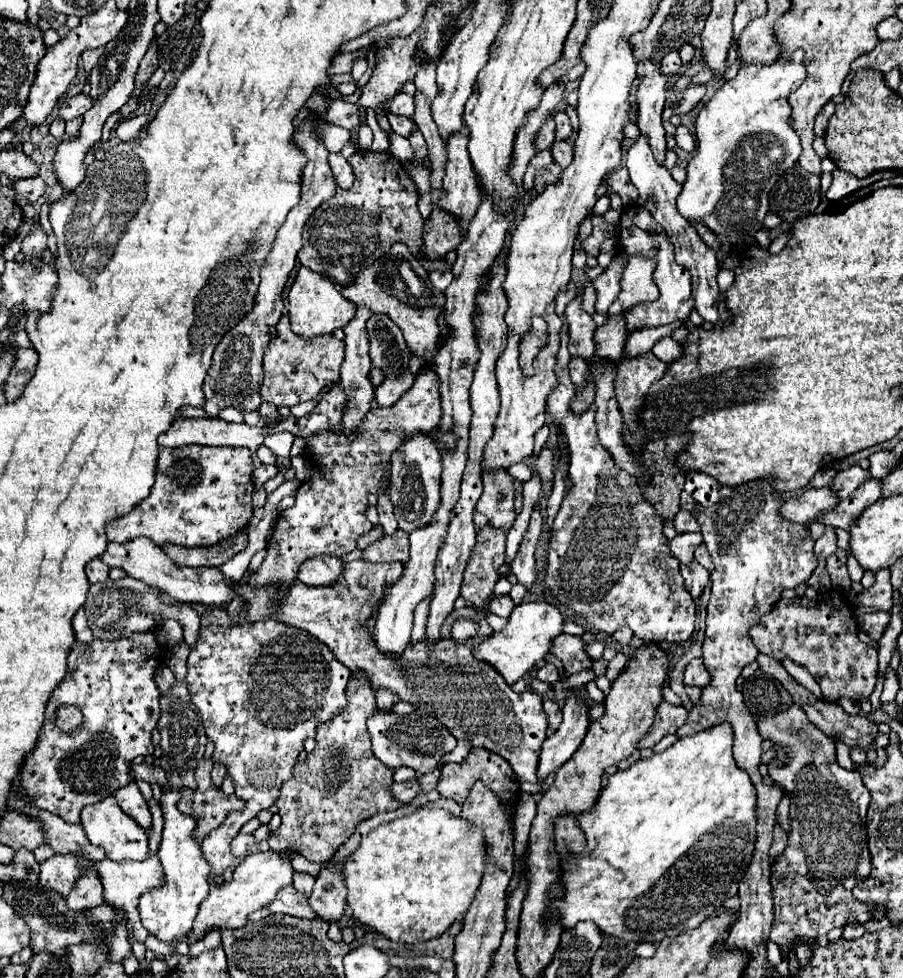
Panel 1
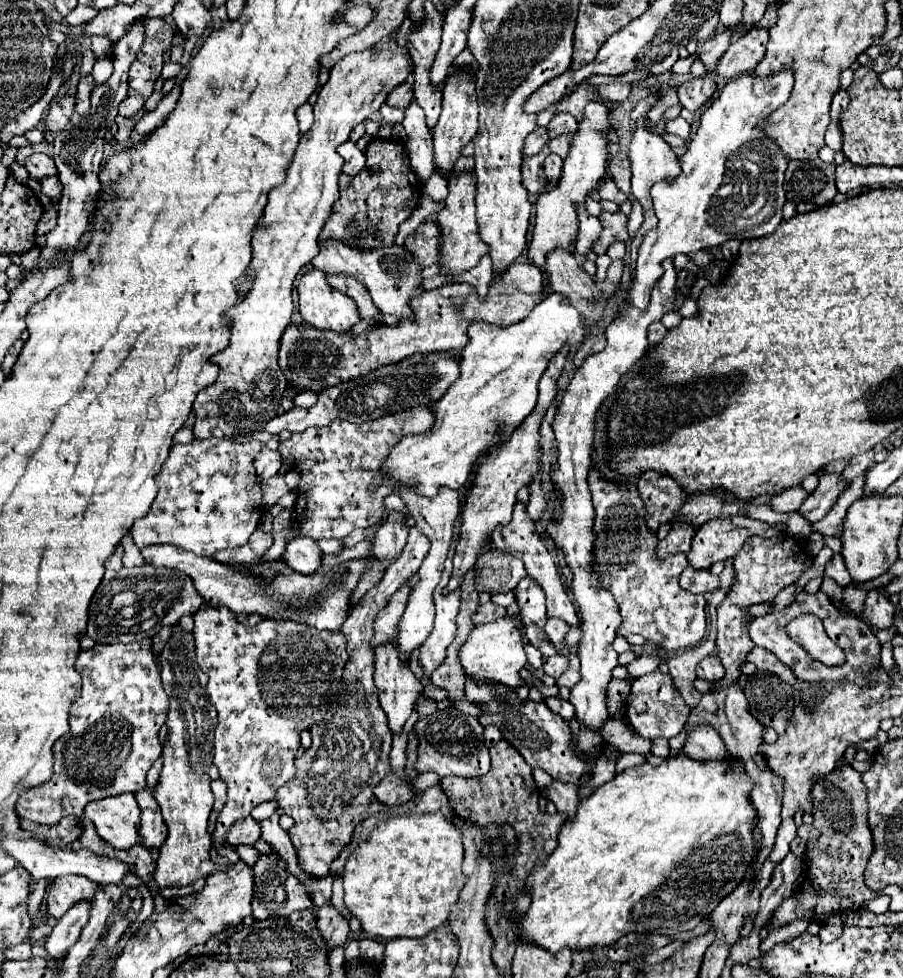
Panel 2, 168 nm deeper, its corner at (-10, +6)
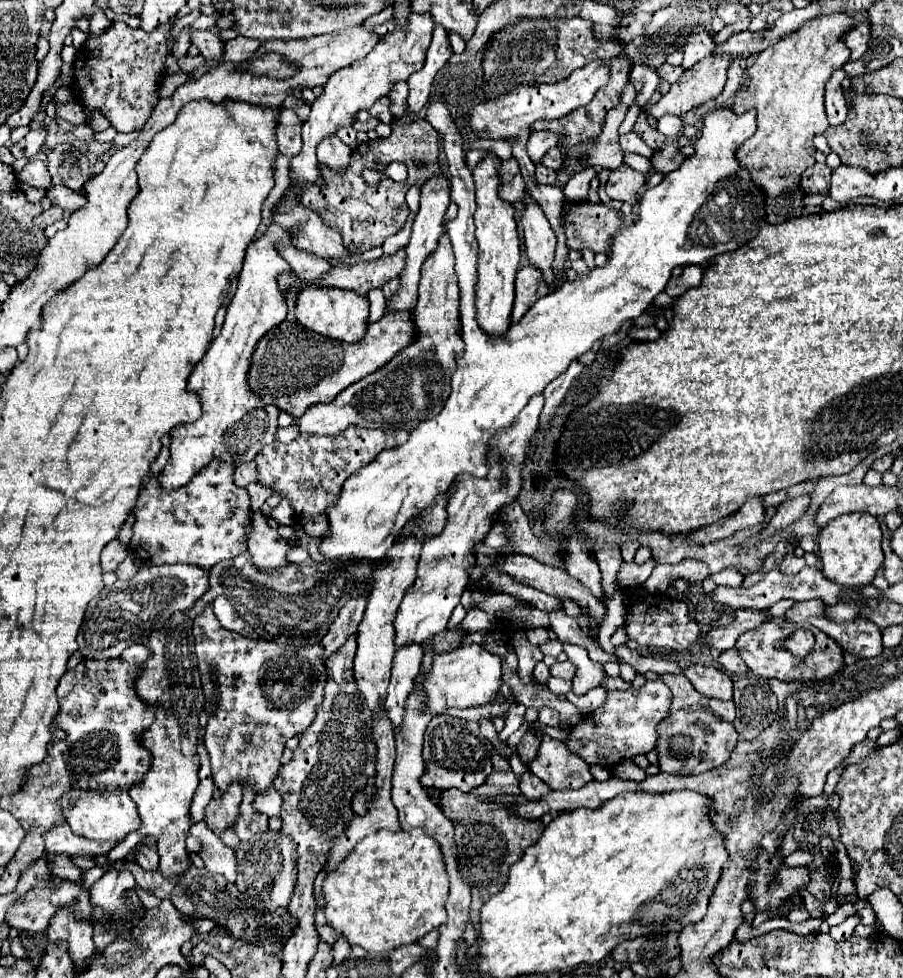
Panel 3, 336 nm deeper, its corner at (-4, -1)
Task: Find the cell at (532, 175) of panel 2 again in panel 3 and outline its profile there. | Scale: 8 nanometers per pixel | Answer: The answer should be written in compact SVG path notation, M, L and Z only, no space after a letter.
M515 175L513 181L501 185L501 189L499 189L499 197L501 197L503 201L509 201L509 203L521 201L523 195L525 195L525 181L523 181L521 175Z

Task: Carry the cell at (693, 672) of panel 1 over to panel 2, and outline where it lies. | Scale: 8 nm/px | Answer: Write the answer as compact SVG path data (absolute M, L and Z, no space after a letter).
M711 654L711 656L707 656L707 658L703 658L703 660L699 662L699 666L697 666L697 676L711 682L711 680L723 678L723 676L725 676L725 670L723 670L719 658L717 658L715 654Z

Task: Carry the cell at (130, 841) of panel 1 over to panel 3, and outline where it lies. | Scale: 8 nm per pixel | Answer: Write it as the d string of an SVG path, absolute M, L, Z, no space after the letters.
M83 789L73 791L69 801L65 801L65 821L69 823L73 833L95 841L107 841L107 839L121 841L141 825L137 817L137 805L127 795L127 791L117 793L85 793Z

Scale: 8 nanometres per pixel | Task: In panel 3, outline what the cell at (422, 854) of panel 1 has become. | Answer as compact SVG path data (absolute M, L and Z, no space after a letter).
M421 829L407 831L381 831L361 839L355 849L341 861L341 865L331 871L323 881L325 895L325 917L327 925L347 939L349 945L359 945L369 953L387 955L389 951L415 943L419 937L437 929L445 923L445 901L449 893L449 881L445 873L445 863L437 841L425 835Z

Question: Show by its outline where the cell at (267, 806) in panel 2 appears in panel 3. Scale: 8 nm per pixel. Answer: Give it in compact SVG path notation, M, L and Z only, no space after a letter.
M269 789L265 797L255 797L253 809L259 813L265 813L267 817L275 817L279 815L279 809L281 809L281 795L275 789Z

